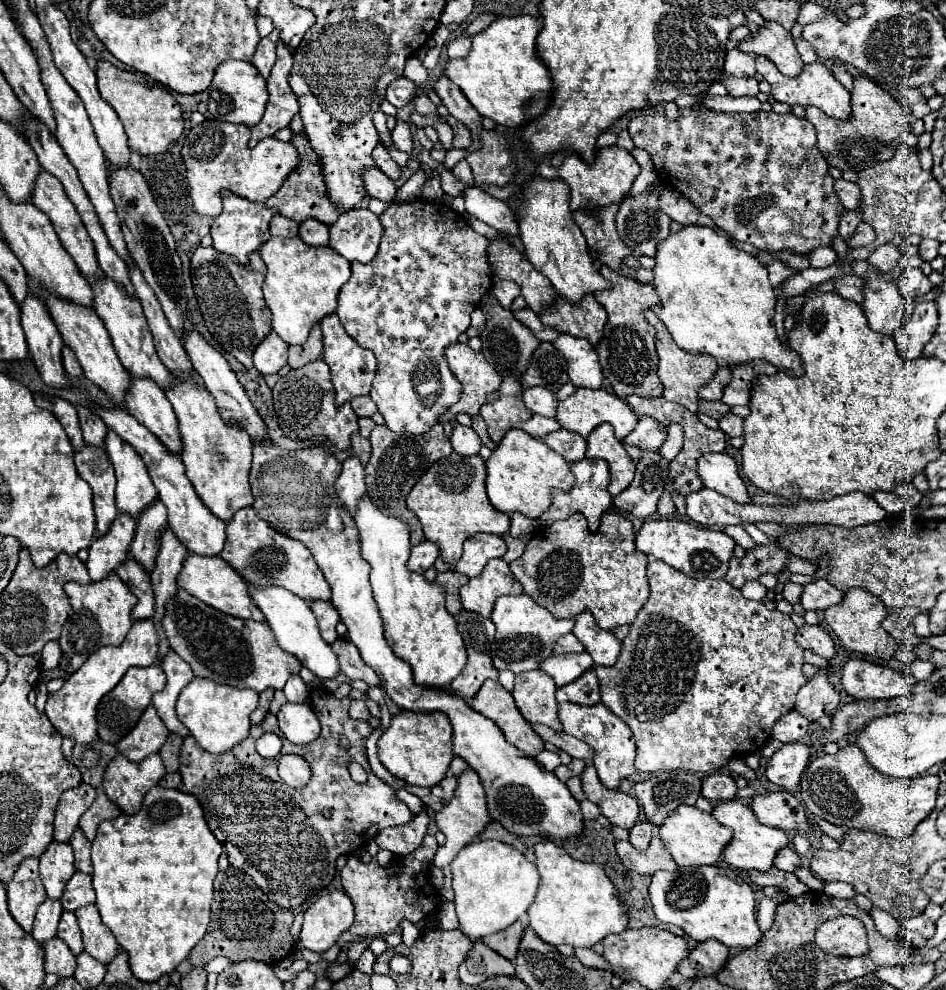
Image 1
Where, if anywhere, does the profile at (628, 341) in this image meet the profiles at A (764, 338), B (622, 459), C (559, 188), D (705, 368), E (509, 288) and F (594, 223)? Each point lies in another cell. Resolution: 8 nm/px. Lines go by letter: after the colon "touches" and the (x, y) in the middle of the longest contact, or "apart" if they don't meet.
A: touches (657, 295)
B: apart
C: touches (605, 278)
D: touches (655, 349)
E: apart
F: touches (610, 268)

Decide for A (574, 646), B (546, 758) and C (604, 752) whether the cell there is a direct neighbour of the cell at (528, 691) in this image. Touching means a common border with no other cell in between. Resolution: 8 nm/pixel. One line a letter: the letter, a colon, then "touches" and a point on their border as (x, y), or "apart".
A: apart
B: apart
C: touches (558, 718)

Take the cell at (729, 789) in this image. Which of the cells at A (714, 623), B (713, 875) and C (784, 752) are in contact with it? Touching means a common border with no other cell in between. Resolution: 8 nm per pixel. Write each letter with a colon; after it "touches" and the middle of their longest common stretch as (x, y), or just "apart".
A: touches (713, 773)
B: apart
C: apart

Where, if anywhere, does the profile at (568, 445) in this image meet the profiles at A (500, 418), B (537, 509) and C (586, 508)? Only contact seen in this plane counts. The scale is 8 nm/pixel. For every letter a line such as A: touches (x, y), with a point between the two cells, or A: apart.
A: touches (551, 432)
B: touches (555, 452)
C: touches (576, 461)

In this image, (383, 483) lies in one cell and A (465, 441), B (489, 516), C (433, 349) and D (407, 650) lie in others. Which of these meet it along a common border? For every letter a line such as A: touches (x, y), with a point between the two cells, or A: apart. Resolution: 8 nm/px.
A: touches (451, 444)
B: touches (411, 489)
C: touches (408, 432)
D: touches (392, 516)

